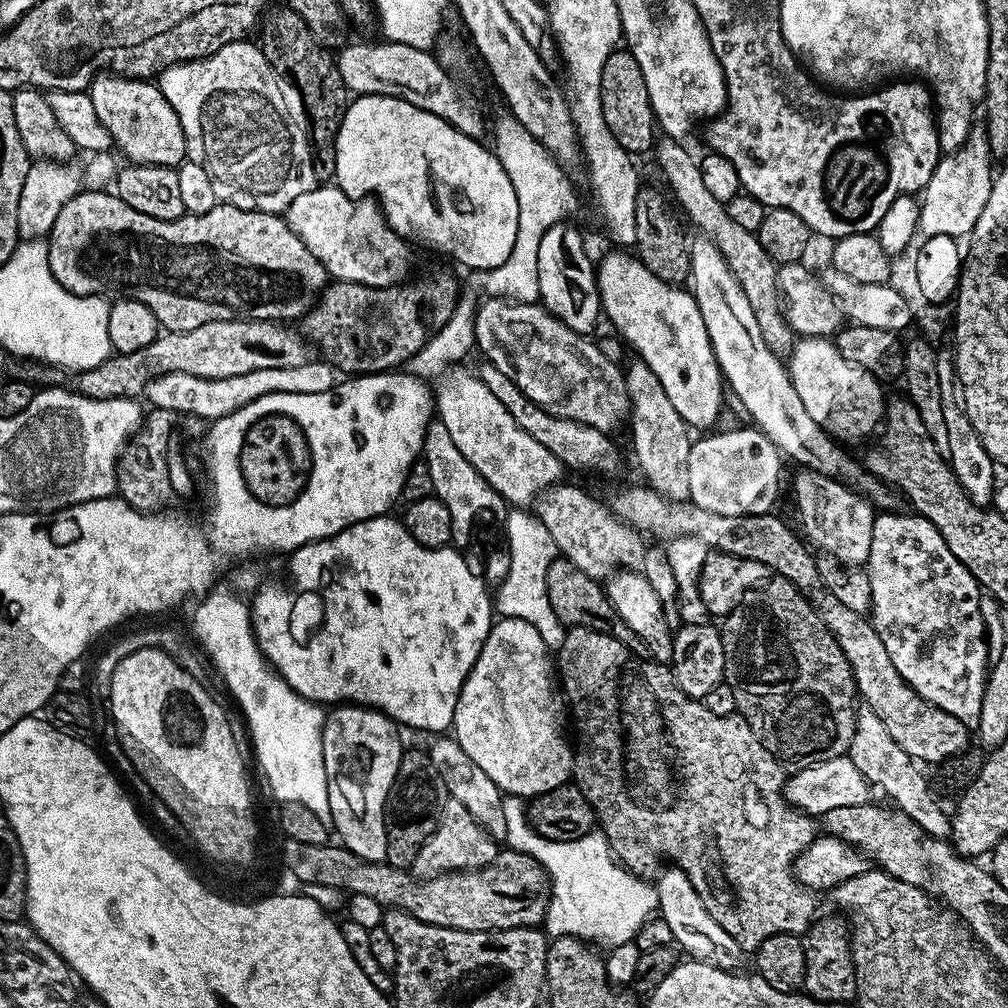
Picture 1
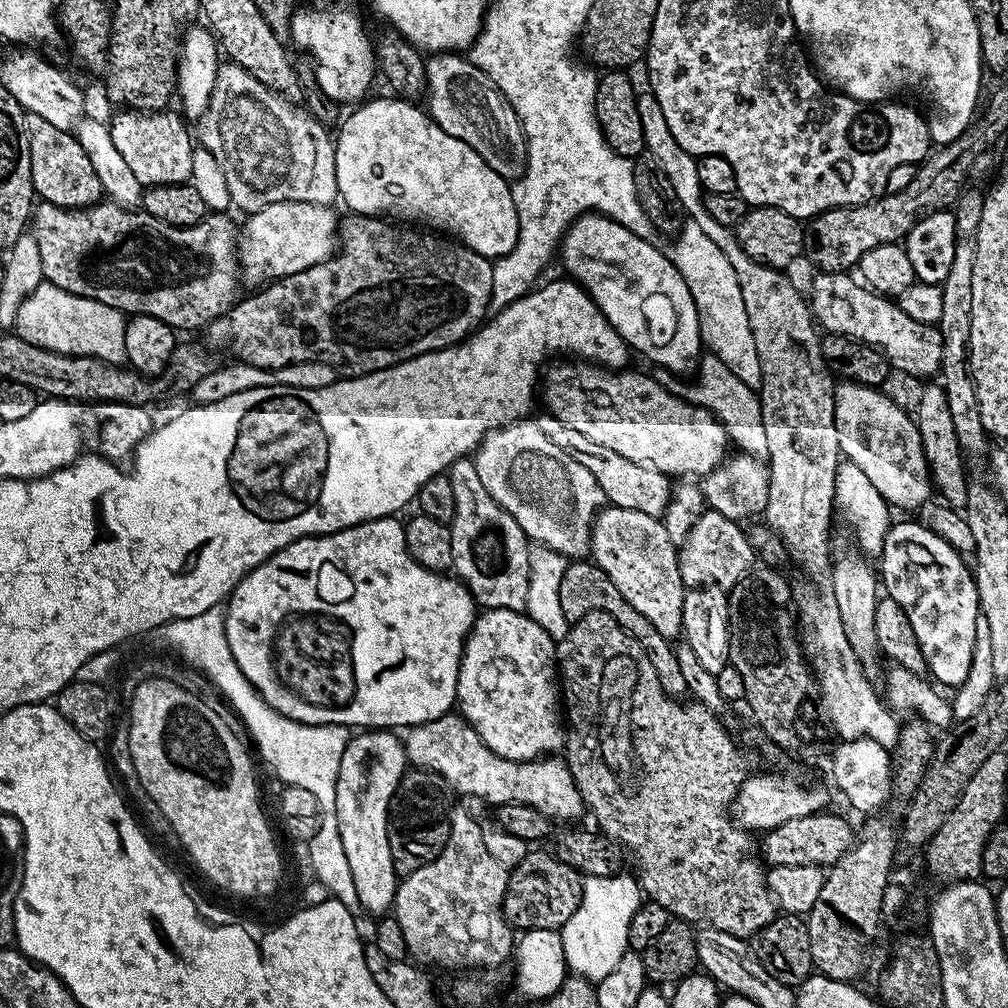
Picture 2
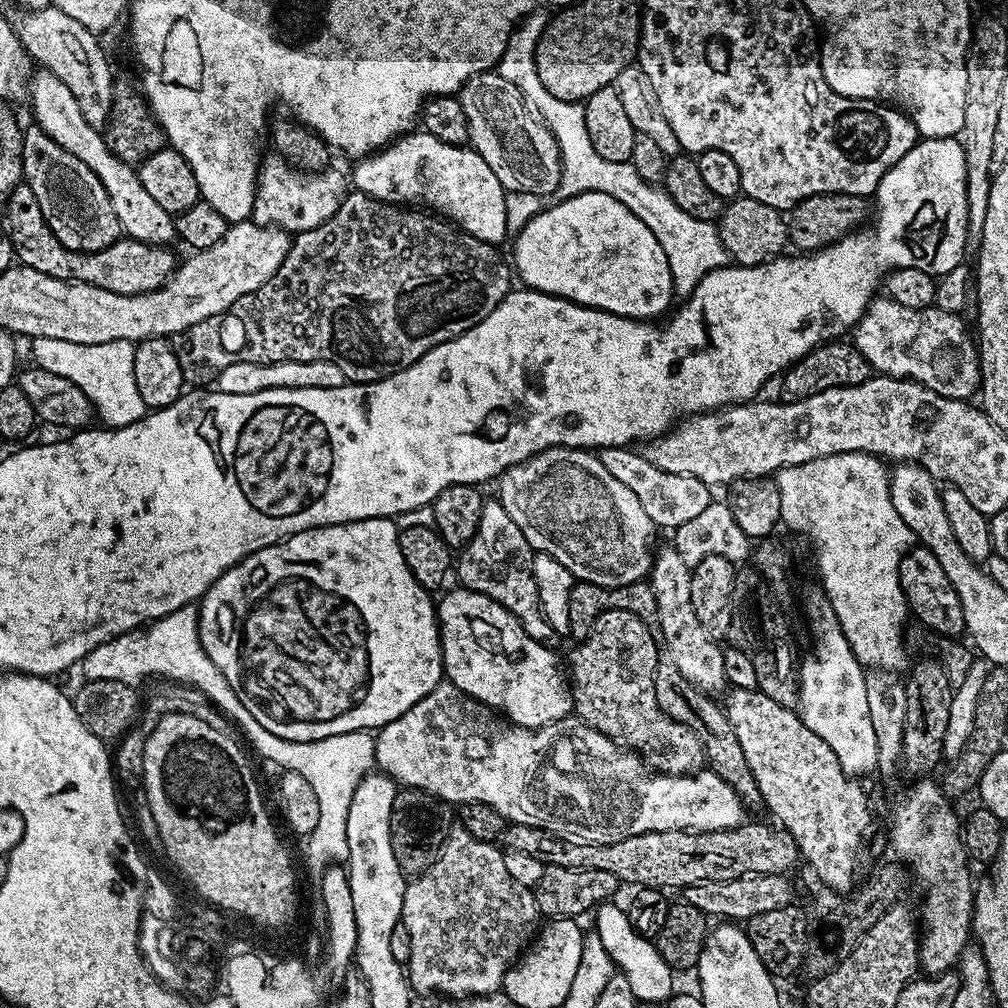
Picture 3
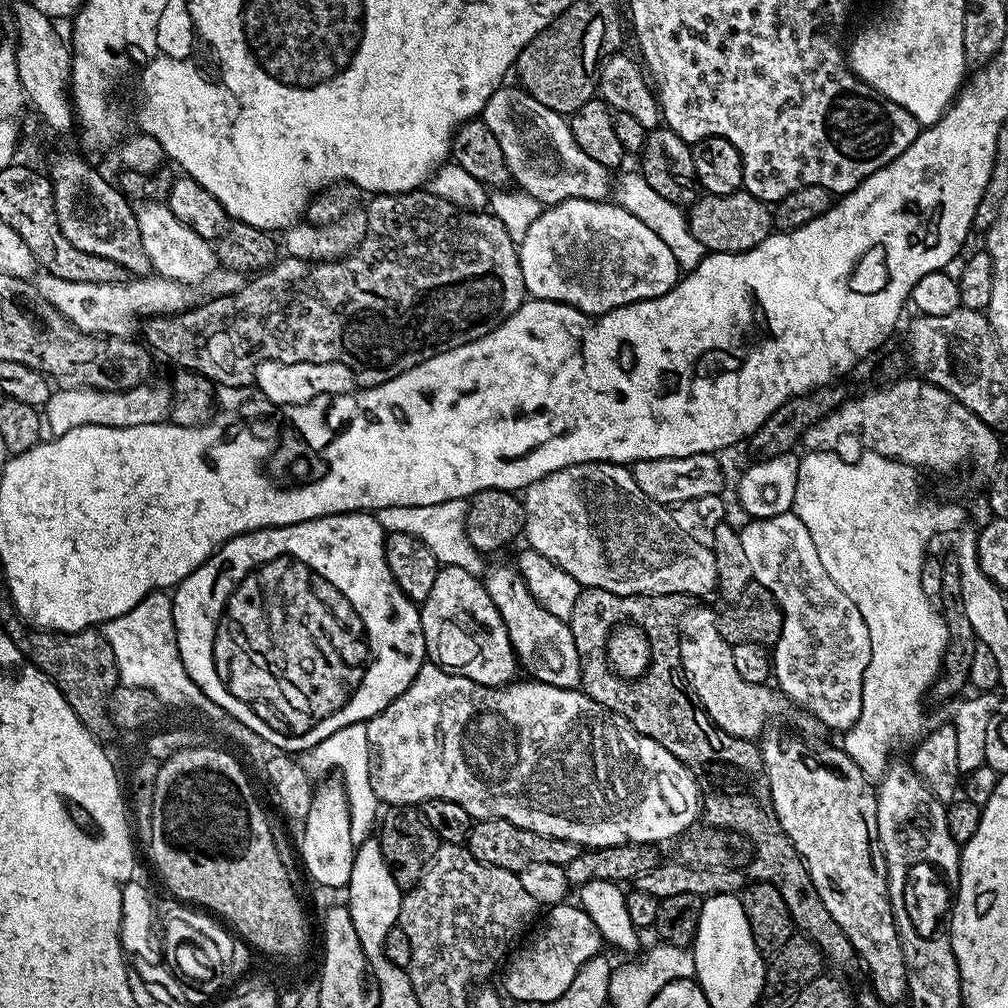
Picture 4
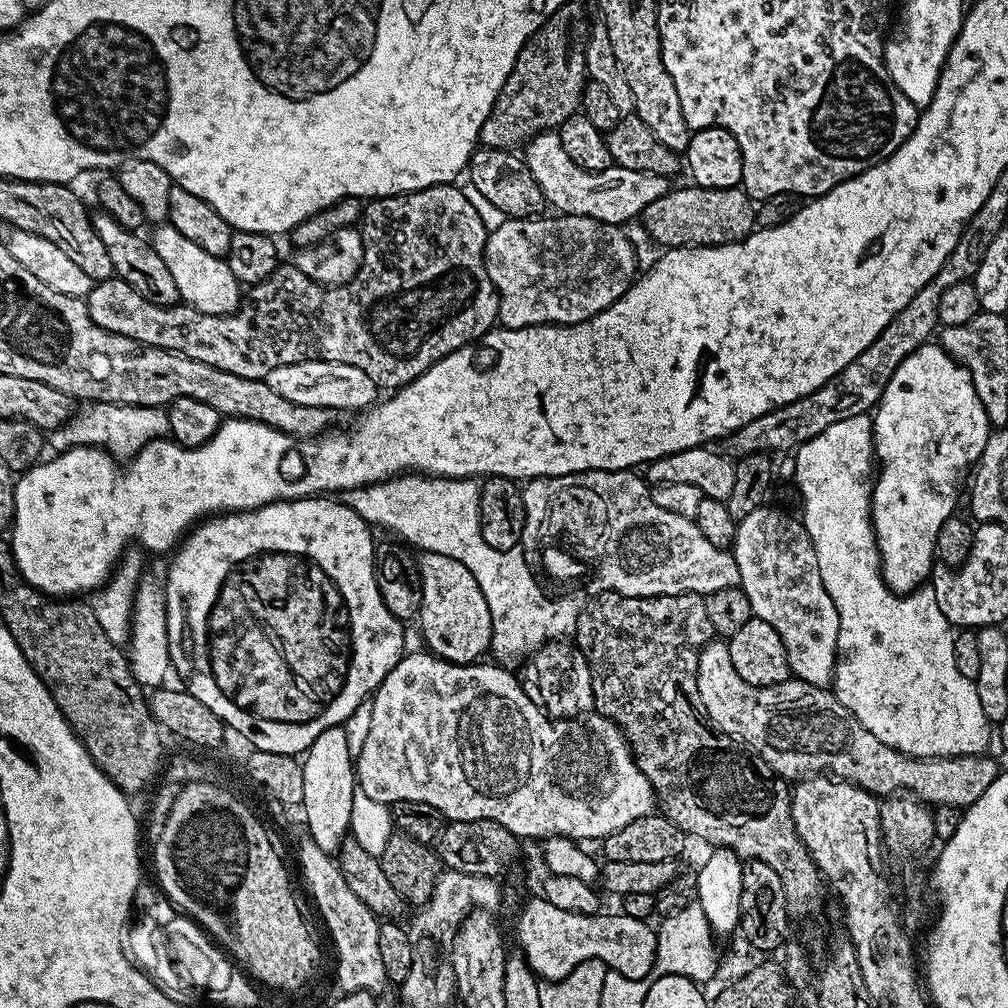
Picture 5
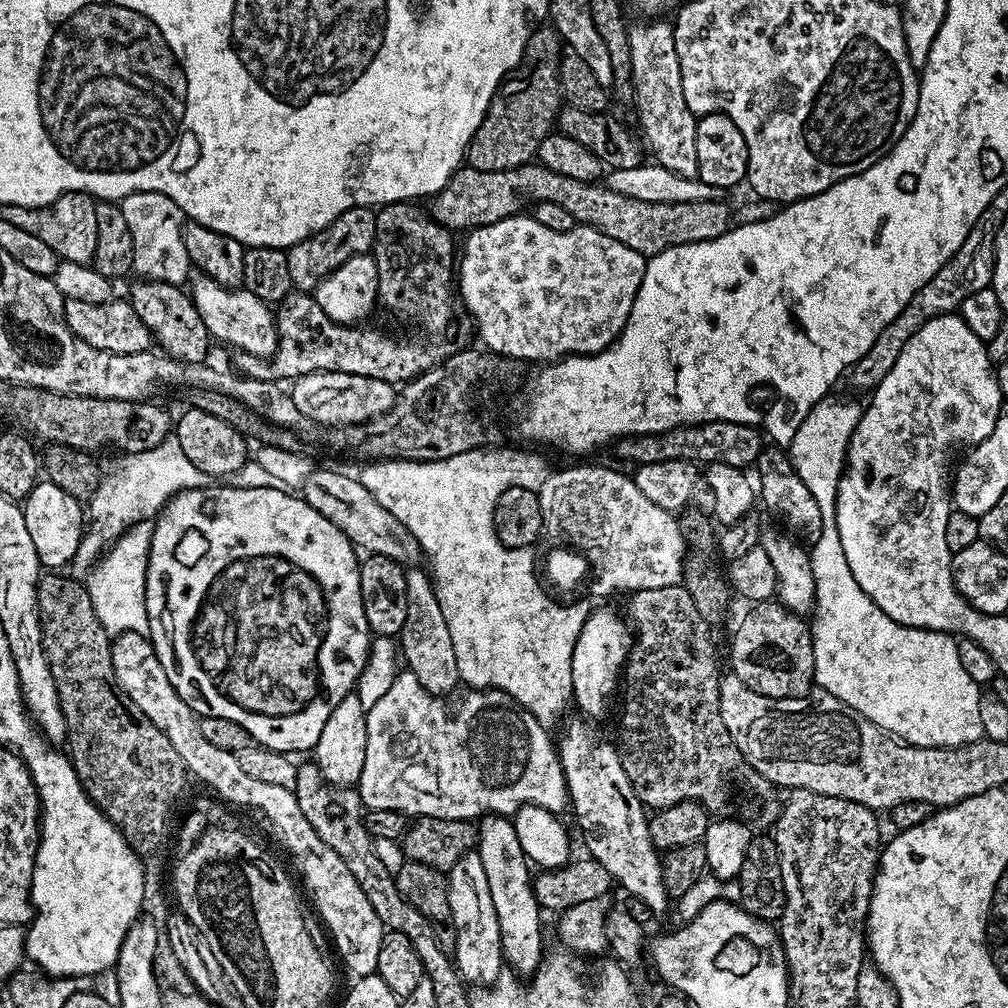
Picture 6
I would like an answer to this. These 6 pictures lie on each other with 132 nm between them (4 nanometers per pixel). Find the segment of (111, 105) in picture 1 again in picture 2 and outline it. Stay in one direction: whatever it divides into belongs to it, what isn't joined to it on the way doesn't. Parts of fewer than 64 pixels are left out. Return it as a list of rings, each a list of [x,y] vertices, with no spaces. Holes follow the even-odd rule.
[[[117,111],[117,116],[110,120],[110,131],[114,138],[114,147],[118,154],[130,166],[134,178],[142,186],[170,186],[186,184],[192,178],[192,153],[194,136],[188,133],[185,117],[179,111],[133,112]]]

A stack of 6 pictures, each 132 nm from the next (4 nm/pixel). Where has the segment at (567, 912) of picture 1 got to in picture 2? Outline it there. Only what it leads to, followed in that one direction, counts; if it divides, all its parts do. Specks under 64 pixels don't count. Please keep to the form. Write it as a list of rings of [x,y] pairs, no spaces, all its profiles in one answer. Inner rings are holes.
[[[590,876],[584,880],[584,896],[578,910],[559,929],[562,950],[566,954],[569,973],[599,982],[614,970],[622,954],[629,951],[630,920],[640,909],[642,889],[635,879],[628,876]]]

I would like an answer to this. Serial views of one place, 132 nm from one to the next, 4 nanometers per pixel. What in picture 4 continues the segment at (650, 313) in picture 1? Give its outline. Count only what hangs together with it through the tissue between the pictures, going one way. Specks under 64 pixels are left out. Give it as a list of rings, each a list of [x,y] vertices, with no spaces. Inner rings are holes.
[[[564,200],[561,204],[553,204],[543,209],[541,216],[533,215],[528,224],[528,228],[519,237],[520,253],[515,253],[514,260],[520,263],[520,280],[524,283],[524,288],[528,291],[529,297],[537,300],[557,300],[560,304],[569,304],[571,308],[578,308],[582,312],[589,314],[597,311],[596,304],[600,306],[619,306],[622,304],[631,304],[634,300],[646,300],[653,295],[652,288],[652,263],[656,260],[656,255],[661,255],[662,245],[658,234],[642,222],[642,218],[634,218],[630,210],[626,210],[621,204],[609,202],[608,200]]]

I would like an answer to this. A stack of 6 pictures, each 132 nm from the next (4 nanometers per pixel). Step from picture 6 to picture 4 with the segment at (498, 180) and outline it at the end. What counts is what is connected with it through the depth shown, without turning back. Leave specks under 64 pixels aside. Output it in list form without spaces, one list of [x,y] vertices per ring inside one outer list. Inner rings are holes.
[[[743,190],[721,196],[701,195],[686,215],[690,234],[694,234],[708,252],[749,252],[774,231],[772,208]]]

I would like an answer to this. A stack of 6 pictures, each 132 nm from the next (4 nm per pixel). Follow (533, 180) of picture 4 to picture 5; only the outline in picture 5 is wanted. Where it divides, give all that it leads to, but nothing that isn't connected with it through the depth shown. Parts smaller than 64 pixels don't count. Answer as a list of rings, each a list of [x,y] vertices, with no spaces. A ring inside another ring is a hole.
[[[556,130],[540,132],[533,140],[528,141],[523,158],[528,163],[530,174],[534,174],[534,182],[538,182],[545,201],[551,207],[553,204],[557,208],[555,211],[560,214],[589,216],[607,224],[624,226],[627,225],[627,220],[632,220],[635,216],[637,219],[643,213],[644,208],[650,206],[650,202],[654,202],[654,198],[662,198],[662,194],[666,194],[670,190],[669,177],[659,176],[653,172],[626,170],[625,168],[617,168],[615,166],[602,170],[601,172],[587,172],[586,170],[582,170],[582,166],[575,164],[566,155],[566,150],[562,150],[560,133]]]

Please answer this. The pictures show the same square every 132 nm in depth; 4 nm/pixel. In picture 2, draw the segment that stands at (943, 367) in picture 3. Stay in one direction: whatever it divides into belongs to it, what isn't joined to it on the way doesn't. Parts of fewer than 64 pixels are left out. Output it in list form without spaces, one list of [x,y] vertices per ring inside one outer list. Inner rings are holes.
[[[817,271],[815,275],[810,307],[825,333],[850,336],[853,340],[861,340],[863,344],[877,348],[895,371],[897,368],[908,376],[932,378],[939,373],[944,353],[939,327],[914,322],[914,318],[910,318],[910,314],[906,314],[895,299],[882,296],[855,279],[852,281],[848,272]]]

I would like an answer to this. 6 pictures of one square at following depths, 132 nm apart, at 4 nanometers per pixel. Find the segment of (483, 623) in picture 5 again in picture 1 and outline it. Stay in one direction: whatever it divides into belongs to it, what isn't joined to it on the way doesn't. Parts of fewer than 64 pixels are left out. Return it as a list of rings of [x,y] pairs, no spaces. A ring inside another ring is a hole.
[[[505,616],[497,619],[488,632],[486,642],[482,646],[482,650],[478,654],[478,658],[462,686],[460,697],[458,698],[458,706],[454,710],[452,728],[454,729],[454,739],[458,742],[458,746],[462,746],[462,750],[466,750],[466,754],[470,754],[470,759],[490,777],[490,782],[494,782],[499,786],[501,792],[509,796],[533,798],[546,794],[547,791],[554,790],[555,787],[569,783],[572,776],[574,748],[570,743],[569,729],[568,732],[564,729],[564,716],[566,720],[566,700],[558,687],[558,676],[554,671],[553,653],[546,646],[546,642],[542,642],[542,634],[538,634],[538,630],[534,630],[534,626],[530,626],[530,622],[522,622],[522,618]]]

